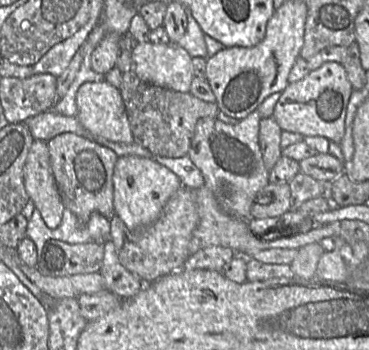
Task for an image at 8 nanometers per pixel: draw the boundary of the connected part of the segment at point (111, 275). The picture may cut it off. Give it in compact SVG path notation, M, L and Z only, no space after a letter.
M110 240L104 243L104 257L99 272L104 279L105 290L122 299L135 296L145 284L120 263L114 243Z

